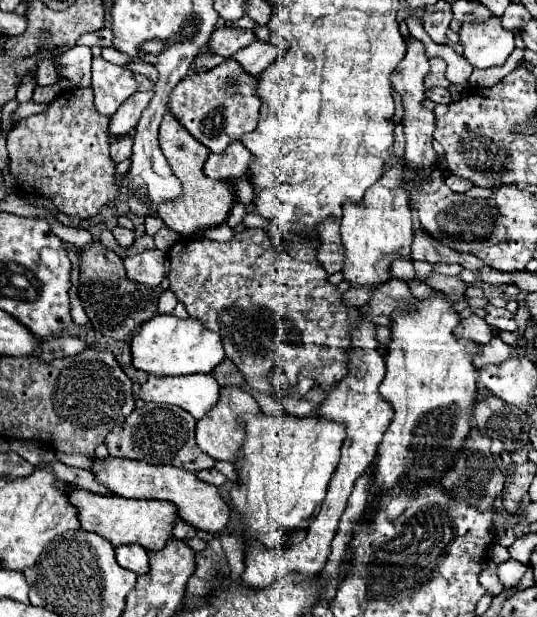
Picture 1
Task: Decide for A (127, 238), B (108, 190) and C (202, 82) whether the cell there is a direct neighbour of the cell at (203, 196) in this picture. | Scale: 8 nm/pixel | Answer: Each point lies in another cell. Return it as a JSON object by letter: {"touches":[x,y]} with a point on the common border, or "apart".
{"A":"apart","B":"apart","C":{"touches":[188,130]}}

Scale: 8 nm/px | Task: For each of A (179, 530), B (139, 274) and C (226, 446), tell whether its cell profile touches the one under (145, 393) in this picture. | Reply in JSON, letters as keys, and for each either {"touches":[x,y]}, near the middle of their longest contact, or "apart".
{"A":"apart","B":"apart","C":{"touches":[212,406]}}

